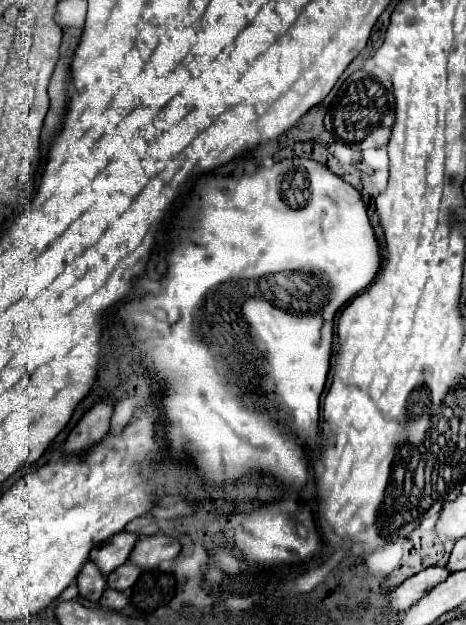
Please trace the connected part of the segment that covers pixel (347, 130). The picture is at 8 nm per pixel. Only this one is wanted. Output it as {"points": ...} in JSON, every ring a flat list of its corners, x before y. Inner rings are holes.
{"points":[[364,69,352,73,330,103,330,119,332,133,338,141,360,151,370,147,384,147,390,139,390,129,394,123,394,95,390,79,368,75]]}

